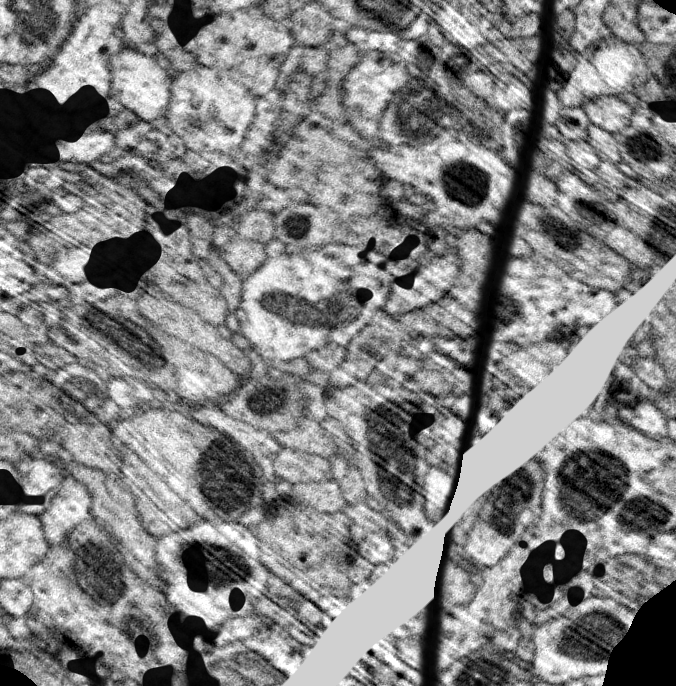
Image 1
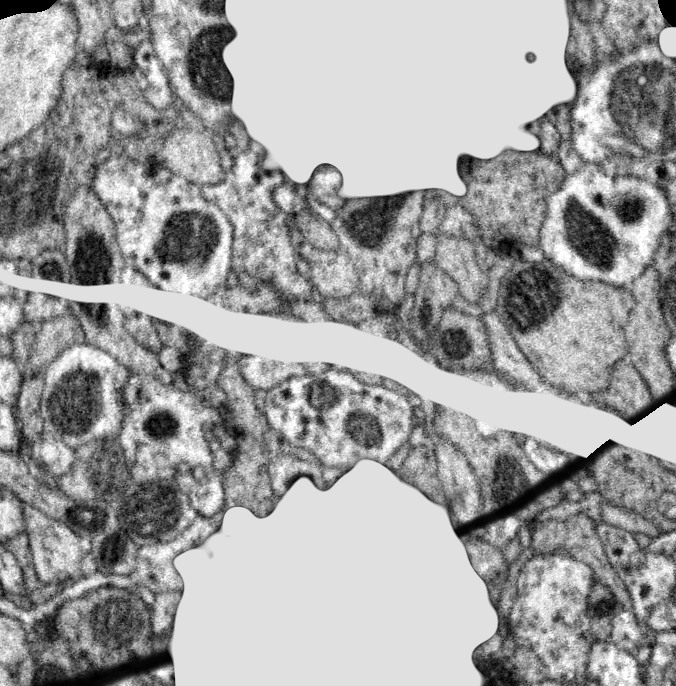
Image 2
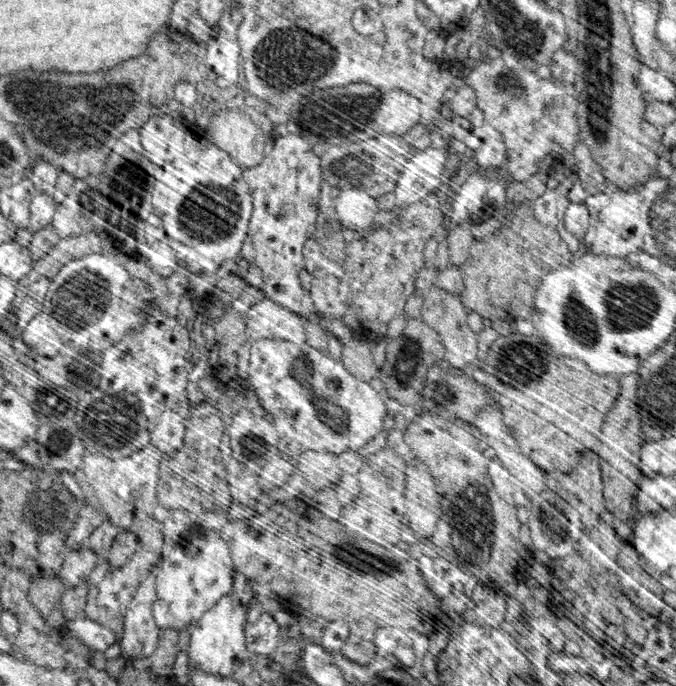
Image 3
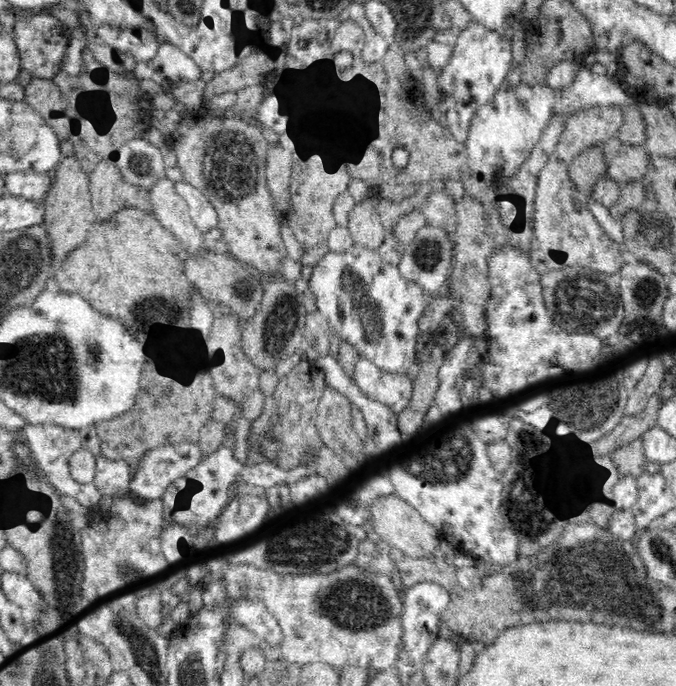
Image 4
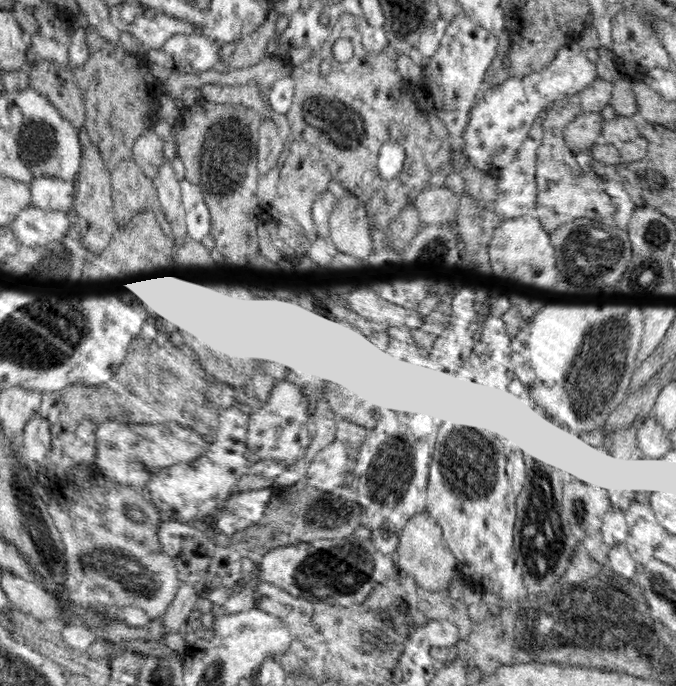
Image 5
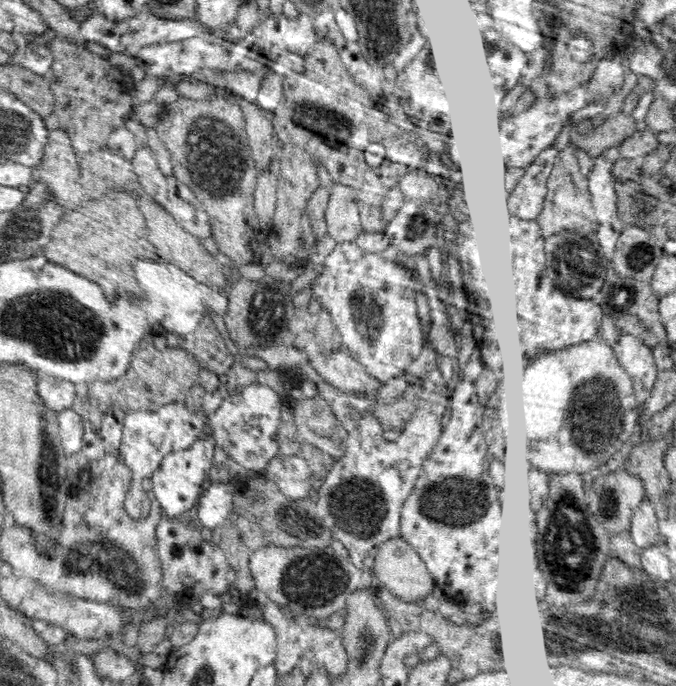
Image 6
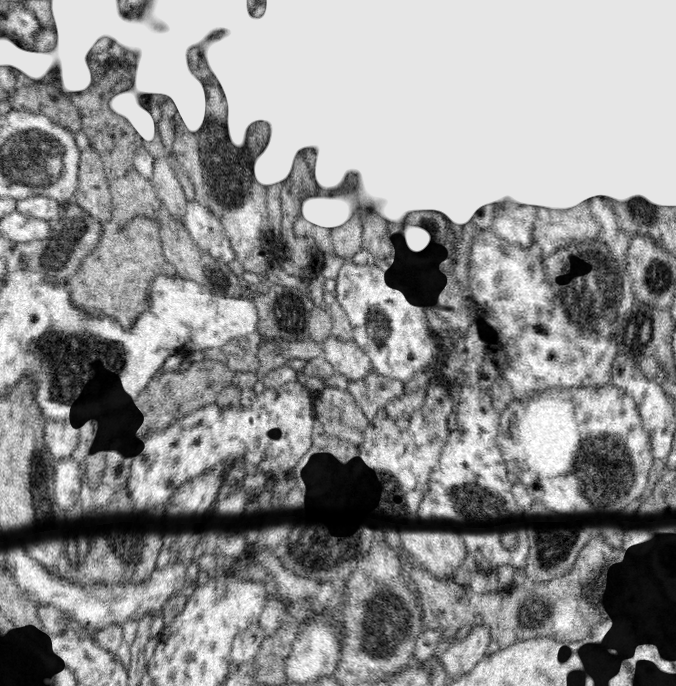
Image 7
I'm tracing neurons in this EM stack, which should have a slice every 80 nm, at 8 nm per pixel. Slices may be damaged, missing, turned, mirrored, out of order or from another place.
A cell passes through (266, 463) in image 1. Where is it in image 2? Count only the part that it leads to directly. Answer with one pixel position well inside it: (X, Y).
(513, 365)

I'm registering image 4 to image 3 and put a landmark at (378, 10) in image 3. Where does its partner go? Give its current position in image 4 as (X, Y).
(258, 646)

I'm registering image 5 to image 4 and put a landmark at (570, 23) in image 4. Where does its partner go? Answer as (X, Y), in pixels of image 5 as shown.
(557, 8)

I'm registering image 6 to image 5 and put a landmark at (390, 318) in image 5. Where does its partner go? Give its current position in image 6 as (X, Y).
(364, 391)

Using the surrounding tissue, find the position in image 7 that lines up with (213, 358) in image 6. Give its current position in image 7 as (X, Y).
(244, 364)

